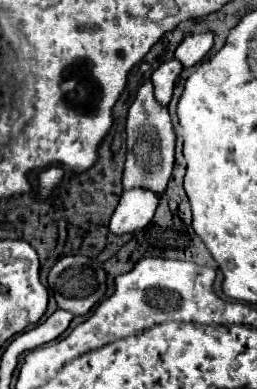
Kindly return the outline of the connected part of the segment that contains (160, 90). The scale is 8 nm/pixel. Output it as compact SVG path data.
M168 60L164 64L160 64L154 74L152 74L152 84L154 84L154 94L158 98L160 104L168 104L172 98L172 88L174 88L174 80L178 78L178 74L182 72L182 64L178 64L178 60Z

